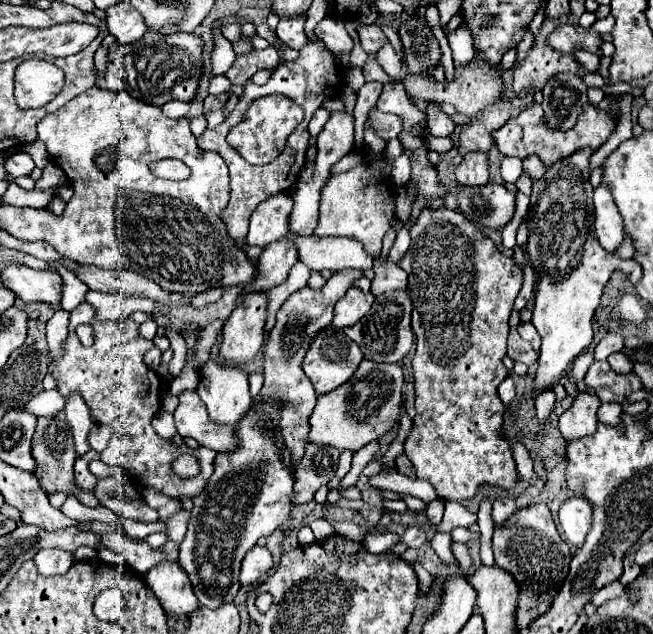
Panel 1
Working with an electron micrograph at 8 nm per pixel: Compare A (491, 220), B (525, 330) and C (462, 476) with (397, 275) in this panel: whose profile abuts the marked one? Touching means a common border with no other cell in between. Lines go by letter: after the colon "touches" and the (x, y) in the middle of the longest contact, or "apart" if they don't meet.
A: apart
B: apart
C: touches (407, 275)

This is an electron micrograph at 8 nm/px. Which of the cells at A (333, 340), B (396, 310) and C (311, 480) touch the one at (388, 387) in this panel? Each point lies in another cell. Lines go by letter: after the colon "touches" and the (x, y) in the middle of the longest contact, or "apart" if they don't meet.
A: touches (343, 383)
B: touches (380, 362)
C: touches (326, 445)

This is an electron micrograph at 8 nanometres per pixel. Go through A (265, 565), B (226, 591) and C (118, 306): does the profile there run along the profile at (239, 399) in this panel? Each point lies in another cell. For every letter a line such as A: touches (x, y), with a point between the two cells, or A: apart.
A: apart
B: touches (246, 414)
C: apart

